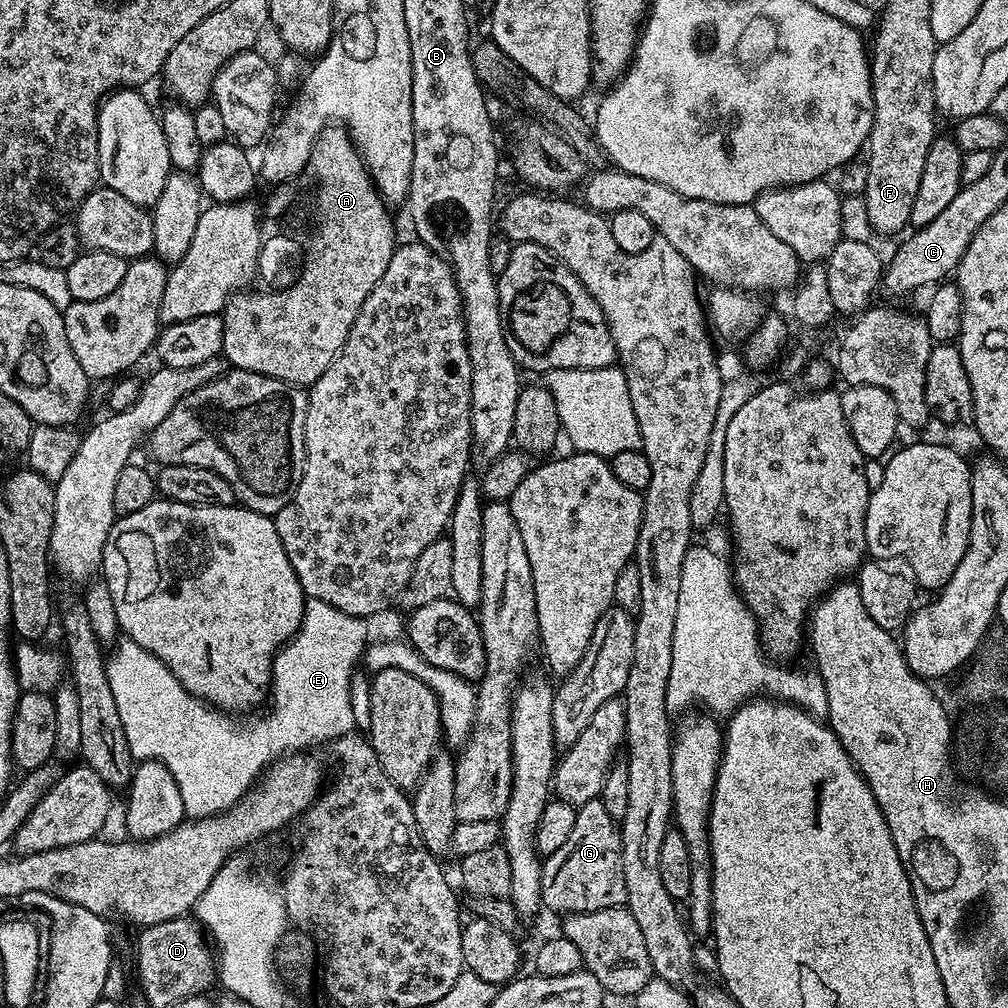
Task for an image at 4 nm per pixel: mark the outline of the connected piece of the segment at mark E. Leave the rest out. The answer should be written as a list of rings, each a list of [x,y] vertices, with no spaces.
[[[305,599],[304,620],[299,630],[272,660],[268,713],[241,719],[244,721],[240,725],[232,721],[235,719],[229,713],[187,692],[182,682],[170,674],[168,667],[142,650],[138,642],[121,639],[115,645],[117,648],[110,652],[106,663],[110,690],[114,690],[114,703],[118,706],[118,715],[122,717],[133,761],[157,760],[166,766],[166,770],[170,770],[170,774],[174,774],[174,782],[178,782],[178,790],[182,790],[185,817],[215,816],[217,812],[233,808],[261,779],[264,769],[281,756],[293,750],[311,749],[311,744],[318,744],[322,740],[331,742],[356,728],[354,710],[350,710],[350,682],[370,640],[368,624],[365,617],[346,614],[330,606],[330,602]]]

